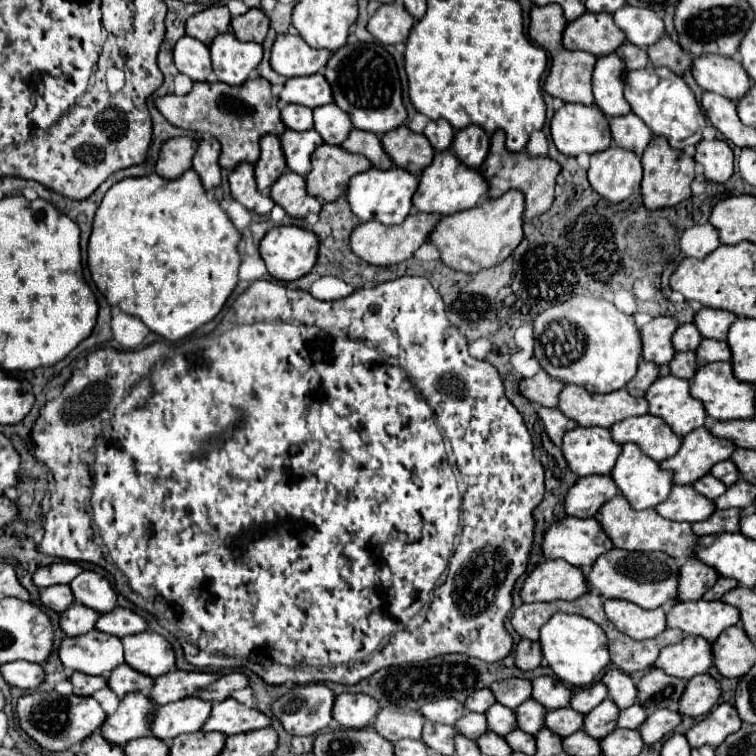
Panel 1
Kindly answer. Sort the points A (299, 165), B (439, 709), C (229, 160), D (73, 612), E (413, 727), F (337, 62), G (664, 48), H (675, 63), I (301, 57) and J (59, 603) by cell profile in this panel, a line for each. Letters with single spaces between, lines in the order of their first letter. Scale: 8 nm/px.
A
B
C
D
E
F
G H
I
J

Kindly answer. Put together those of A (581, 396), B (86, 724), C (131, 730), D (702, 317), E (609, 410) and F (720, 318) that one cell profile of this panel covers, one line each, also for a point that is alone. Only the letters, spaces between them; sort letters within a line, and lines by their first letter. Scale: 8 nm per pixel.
A E
B
C
D F

